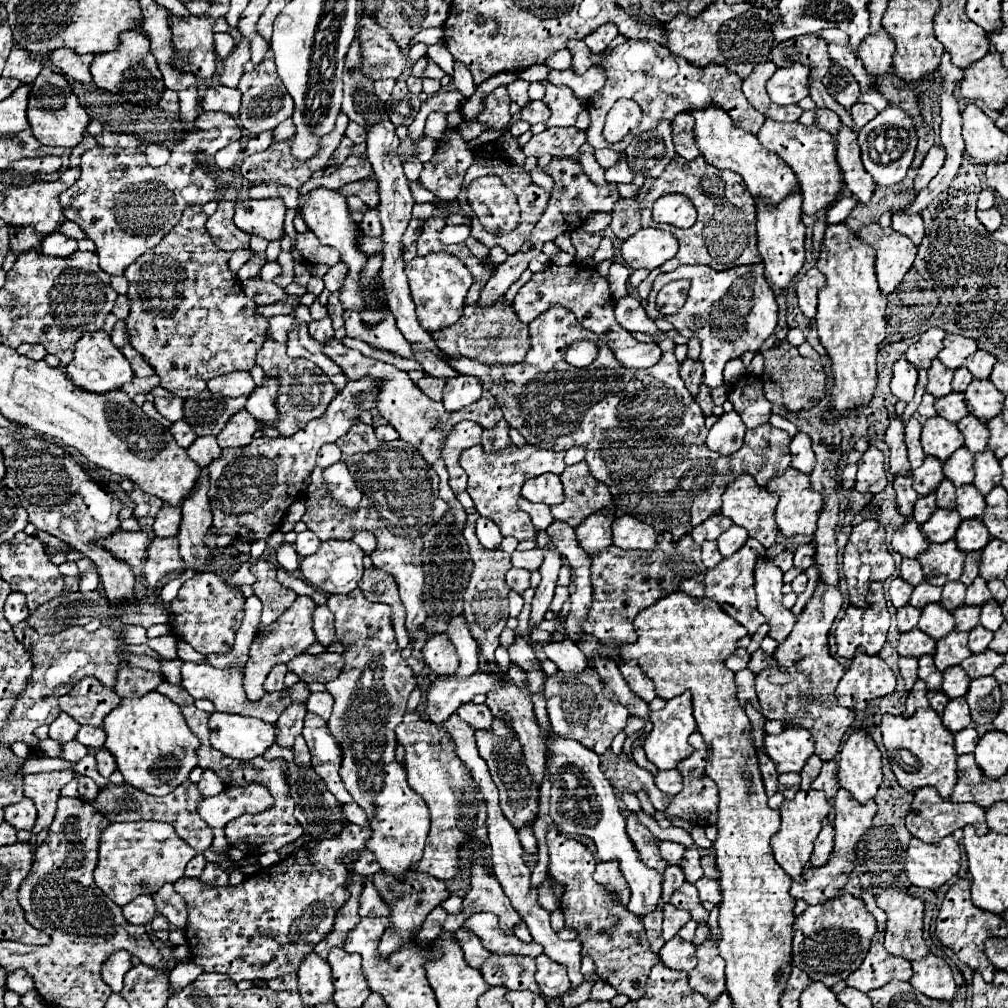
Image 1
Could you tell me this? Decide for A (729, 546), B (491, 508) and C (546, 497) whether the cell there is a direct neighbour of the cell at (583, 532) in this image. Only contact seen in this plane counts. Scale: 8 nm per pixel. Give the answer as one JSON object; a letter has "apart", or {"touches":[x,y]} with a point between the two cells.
{"A":"apart","B":"apart","C":"apart"}

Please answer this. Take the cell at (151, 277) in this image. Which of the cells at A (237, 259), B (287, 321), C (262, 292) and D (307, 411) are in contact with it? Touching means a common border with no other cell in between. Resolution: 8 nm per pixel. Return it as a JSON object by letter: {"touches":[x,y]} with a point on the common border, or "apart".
{"A":{"touches":[228,265]},"B":{"touches":[267,328]},"C":{"touches":[246,296]},"D":{"touches":[258,350]}}

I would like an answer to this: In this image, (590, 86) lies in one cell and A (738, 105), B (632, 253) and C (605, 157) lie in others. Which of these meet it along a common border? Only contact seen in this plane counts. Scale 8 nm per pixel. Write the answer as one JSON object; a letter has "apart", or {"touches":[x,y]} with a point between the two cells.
{"A":{"touches":[586,72]},"B":"apart","C":"apart"}

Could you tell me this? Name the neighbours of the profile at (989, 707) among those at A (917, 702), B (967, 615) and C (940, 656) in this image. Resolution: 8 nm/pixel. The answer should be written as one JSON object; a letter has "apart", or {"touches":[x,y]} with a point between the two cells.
{"A":"apart","B":"apart","C":"apart"}

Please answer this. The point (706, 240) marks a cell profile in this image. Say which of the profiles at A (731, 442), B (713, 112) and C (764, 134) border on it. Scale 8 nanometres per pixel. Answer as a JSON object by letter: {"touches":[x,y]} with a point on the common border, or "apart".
{"A":"apart","B":{"touches":[738,175]},"C":"apart"}

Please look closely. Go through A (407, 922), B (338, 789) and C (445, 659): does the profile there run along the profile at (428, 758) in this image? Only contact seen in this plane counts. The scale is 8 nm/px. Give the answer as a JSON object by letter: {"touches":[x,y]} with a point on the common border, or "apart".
{"A":{"touches":[428,873]},"B":"apart","C":"apart"}

